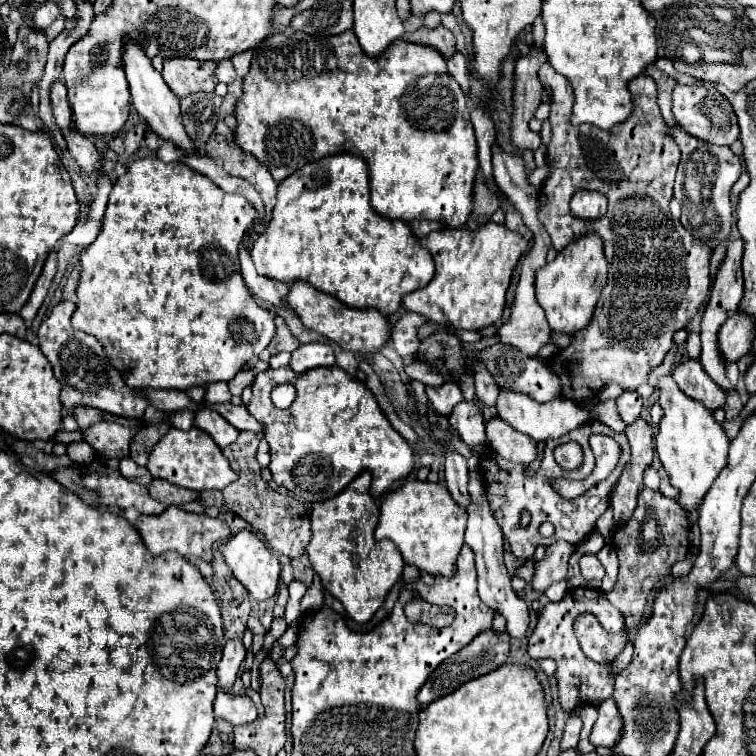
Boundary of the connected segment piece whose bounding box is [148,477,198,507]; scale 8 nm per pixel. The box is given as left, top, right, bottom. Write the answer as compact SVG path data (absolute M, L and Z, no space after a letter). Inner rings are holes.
M158 477L152 479L148 485L148 493L152 493L152 499L164 503L166 507L170 505L186 505L190 501L196 501L198 493L192 493L190 489L180 489L178 485L172 485L168 481L160 481Z

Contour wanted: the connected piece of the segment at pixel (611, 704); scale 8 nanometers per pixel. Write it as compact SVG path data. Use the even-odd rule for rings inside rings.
M606 699L598 707L598 719L594 723L590 741L594 747L612 747L616 745L616 741L620 741L620 733L624 733L624 725L620 719L620 711L616 709L616 701Z

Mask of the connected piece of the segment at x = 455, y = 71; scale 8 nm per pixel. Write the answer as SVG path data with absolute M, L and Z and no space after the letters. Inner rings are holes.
M456 49L454 55L452 55L446 63L448 63L448 71L450 71L450 75L460 83L460 87L462 87L464 91L468 91L468 73L466 73L466 65L468 65L468 61L466 61L466 57Z

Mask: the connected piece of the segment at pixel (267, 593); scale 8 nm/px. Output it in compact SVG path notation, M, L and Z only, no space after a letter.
M250 529L240 531L238 535L234 535L228 543L220 545L220 553L224 555L226 563L230 565L234 577L244 585L244 589L256 599L256 601L264 601L276 595L276 585L278 585L278 577L280 577L280 563L278 557L266 547L264 541L258 539L256 533L252 533Z

